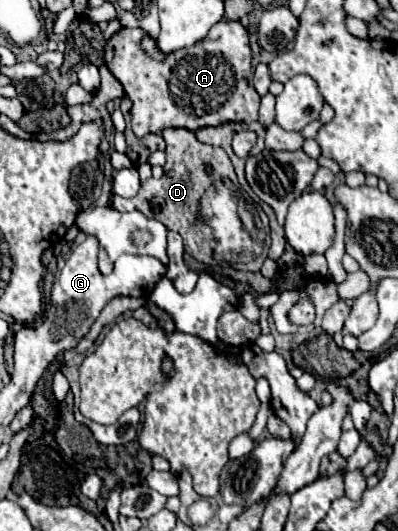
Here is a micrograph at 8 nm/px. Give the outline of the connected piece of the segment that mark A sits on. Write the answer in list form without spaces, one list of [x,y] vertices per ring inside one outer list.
[[[218,21],[206,39],[198,41],[192,47],[178,49],[176,53],[170,53],[166,59],[158,61],[150,57],[142,47],[140,41],[148,33],[140,27],[136,29],[120,29],[116,35],[112,35],[106,43],[106,65],[112,71],[112,75],[122,83],[126,95],[132,101],[132,131],[138,139],[150,135],[150,133],[162,133],[162,129],[190,129],[198,131],[202,127],[218,127],[230,121],[242,121],[242,123],[254,123],[258,121],[258,107],[260,107],[260,95],[250,89],[250,75],[252,75],[252,49],[250,49],[250,37],[248,29],[240,21]]]

